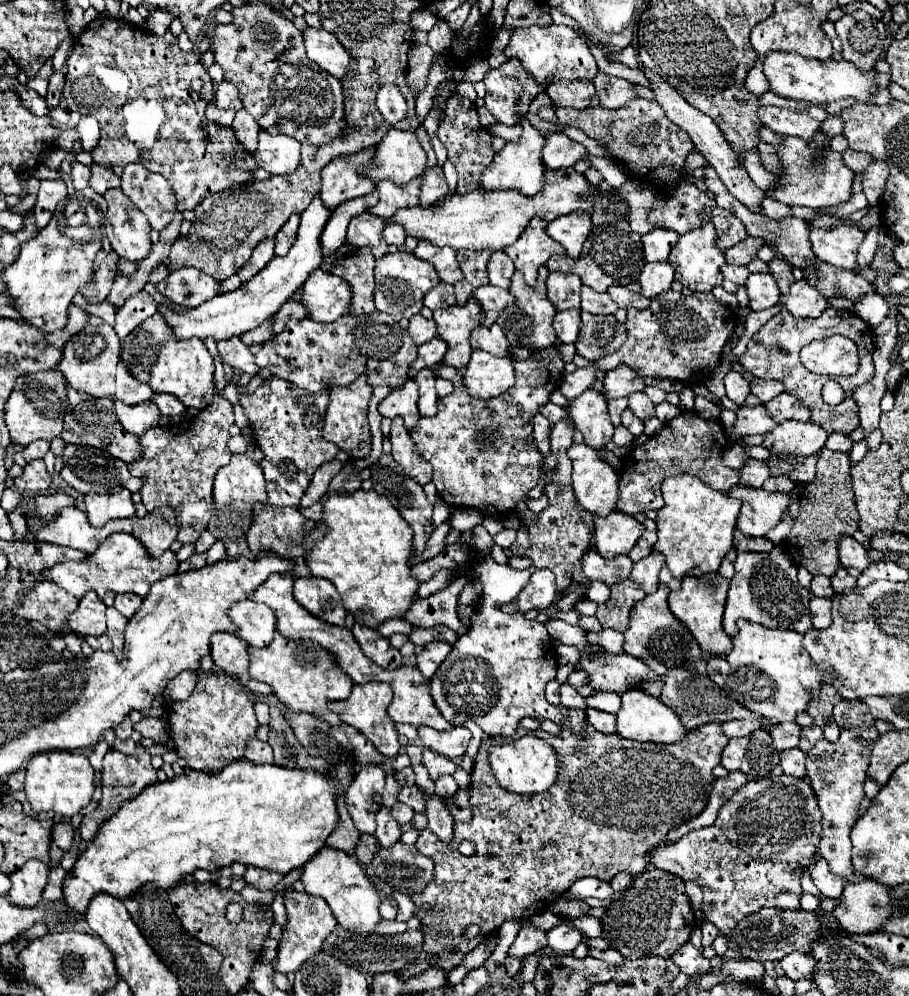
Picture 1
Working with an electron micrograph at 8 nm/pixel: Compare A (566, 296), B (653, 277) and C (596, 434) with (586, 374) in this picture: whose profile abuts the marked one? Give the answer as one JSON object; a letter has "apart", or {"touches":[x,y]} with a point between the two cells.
{"A":"apart","B":{"touches":[660,293]},"C":{"touches":[580,394]}}

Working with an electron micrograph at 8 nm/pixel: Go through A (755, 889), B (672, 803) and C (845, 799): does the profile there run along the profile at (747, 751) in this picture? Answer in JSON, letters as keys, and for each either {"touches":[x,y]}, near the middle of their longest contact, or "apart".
{"A":{"touches":[759,778]},"B":{"touches":[722,750]},"C":"apart"}

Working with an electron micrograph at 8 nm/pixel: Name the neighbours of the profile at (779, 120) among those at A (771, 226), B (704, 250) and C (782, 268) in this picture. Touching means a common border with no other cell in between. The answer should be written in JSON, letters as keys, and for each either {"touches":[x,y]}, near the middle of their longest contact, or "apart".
{"A":"apart","B":"apart","C":"apart"}

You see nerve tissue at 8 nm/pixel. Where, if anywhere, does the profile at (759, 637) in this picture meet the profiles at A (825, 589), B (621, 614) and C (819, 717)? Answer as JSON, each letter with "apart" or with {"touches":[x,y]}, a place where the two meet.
{"A":"apart","B":"apart","C":{"touches":[816,698]}}

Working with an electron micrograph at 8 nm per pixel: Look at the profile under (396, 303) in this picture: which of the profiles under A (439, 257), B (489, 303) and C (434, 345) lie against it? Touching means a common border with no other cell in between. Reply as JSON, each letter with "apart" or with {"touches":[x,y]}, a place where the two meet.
{"A":{"touches":[430,263]},"B":"apart","C":"apart"}

